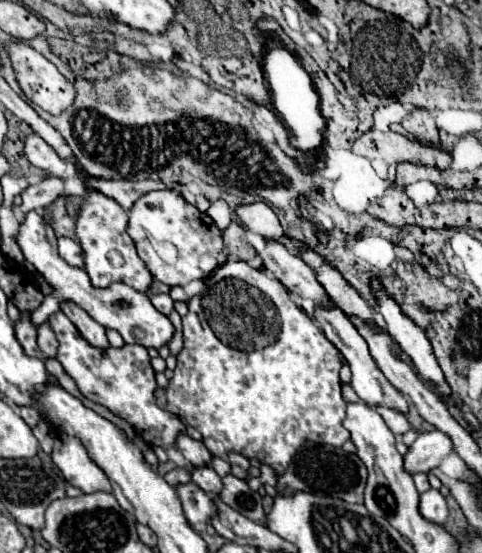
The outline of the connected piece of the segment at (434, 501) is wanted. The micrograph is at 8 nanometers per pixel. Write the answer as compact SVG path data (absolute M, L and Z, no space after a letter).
M430 488L428 492L424 492L422 496L420 496L420 514L426 518L426 520L430 520L430 522L434 522L434 524L444 524L446 522L446 518L448 518L448 506L446 506L446 500L444 500L444 496L438 492L438 490L434 490L434 488Z

